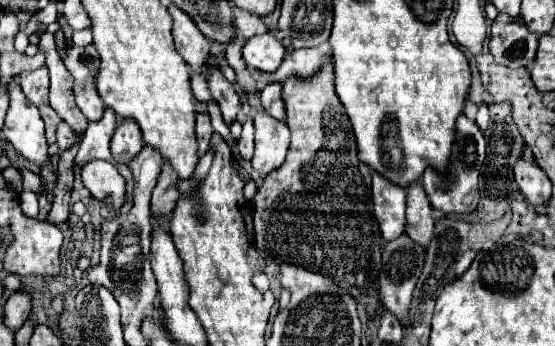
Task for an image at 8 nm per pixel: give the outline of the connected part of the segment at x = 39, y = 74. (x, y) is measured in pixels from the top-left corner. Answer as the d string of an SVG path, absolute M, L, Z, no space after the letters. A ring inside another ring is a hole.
M41 67L31 73L21 73L21 89L25 97L35 103L41 111L41 117L45 121L45 131L47 131L47 141L55 143L55 129L61 117L51 109L49 105L49 71L47 67Z

